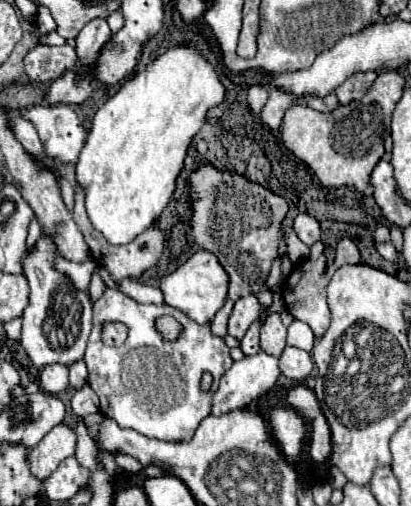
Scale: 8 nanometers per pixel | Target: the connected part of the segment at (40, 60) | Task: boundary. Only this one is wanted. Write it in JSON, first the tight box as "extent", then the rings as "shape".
{"extent":[25,44,77,82],"shape":[[[69,44],[63,46],[35,46],[25,56],[25,72],[35,82],[51,82],[75,68],[77,54]]]}

